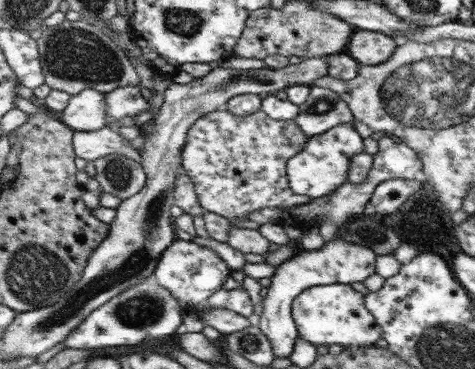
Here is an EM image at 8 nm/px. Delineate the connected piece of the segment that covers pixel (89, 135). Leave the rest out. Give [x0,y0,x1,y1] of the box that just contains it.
[72,126,140,162]

